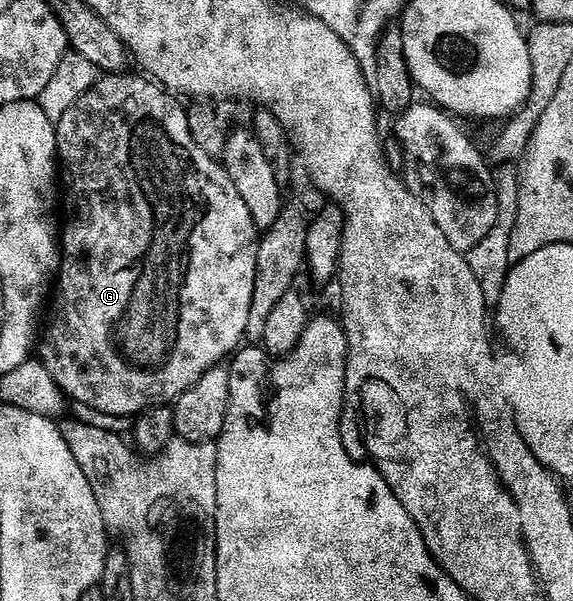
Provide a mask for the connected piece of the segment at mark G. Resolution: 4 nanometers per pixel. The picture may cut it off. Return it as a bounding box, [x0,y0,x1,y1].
[39,74,262,418]

